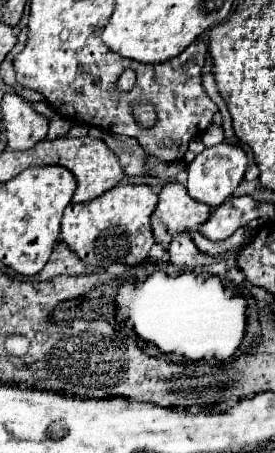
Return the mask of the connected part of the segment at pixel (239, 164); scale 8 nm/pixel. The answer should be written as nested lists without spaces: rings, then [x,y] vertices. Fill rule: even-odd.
[[[219,143],[215,147],[205,149],[195,157],[195,161],[187,167],[189,179],[187,179],[187,191],[195,201],[201,201],[209,207],[219,207],[227,197],[233,195],[237,185],[243,181],[247,169],[247,155],[243,149],[229,145],[229,143]]]

